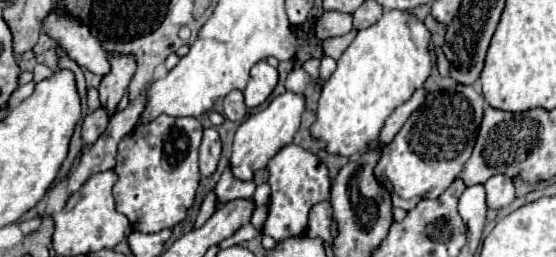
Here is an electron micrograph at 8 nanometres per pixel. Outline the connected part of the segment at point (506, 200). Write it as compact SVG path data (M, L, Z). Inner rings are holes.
M494 176L486 184L486 206L492 210L500 210L514 200L514 184L506 176Z

